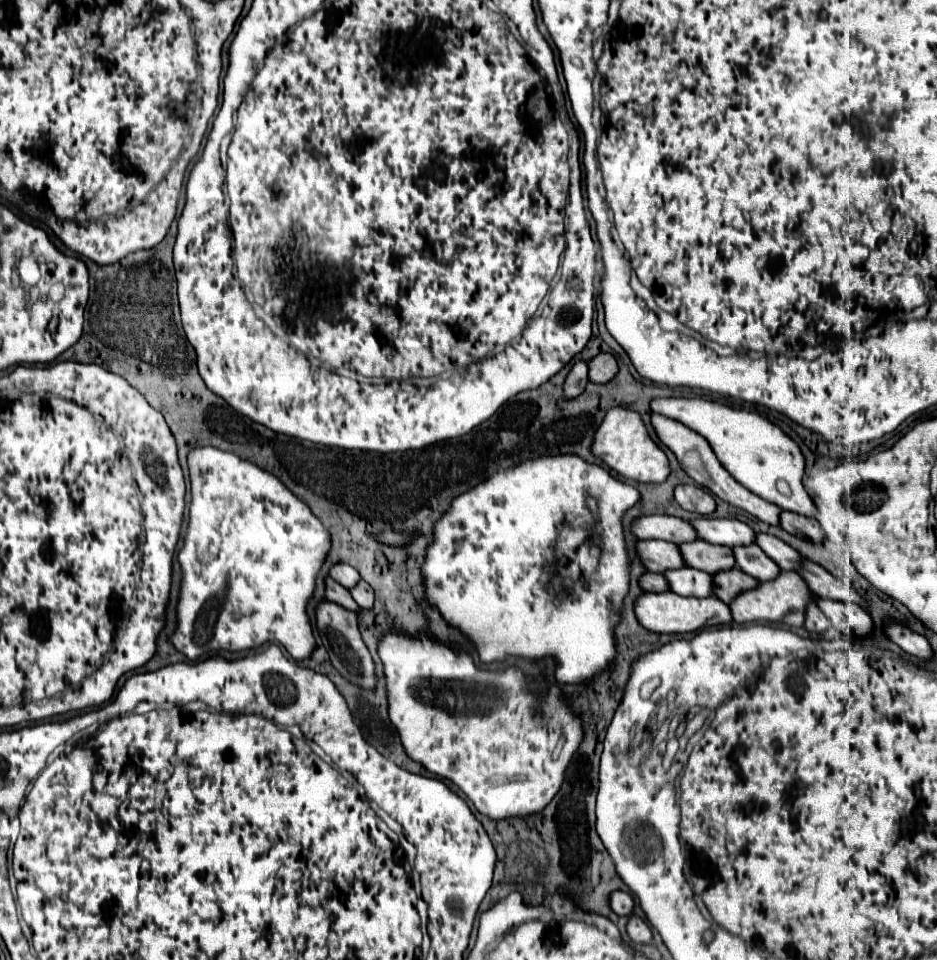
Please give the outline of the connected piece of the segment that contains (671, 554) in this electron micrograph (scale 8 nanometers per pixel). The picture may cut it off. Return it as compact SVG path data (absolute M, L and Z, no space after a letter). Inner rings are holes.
M640 541L638 555L648 571L664 573L668 569L686 567L680 547L668 541Z

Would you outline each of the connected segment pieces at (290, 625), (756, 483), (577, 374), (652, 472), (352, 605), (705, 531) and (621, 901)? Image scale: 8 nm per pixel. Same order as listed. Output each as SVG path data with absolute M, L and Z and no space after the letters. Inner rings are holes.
M210 445L206 447L198 447L198 449L190 449L188 453L188 469L190 469L190 515L188 515L188 531L184 537L184 545L178 553L178 563L182 569L182 581L180 581L180 597L178 597L178 605L176 605L176 631L170 637L170 643L184 653L188 659L198 659L210 651L248 651L248 649L256 649L268 641L276 641L280 643L296 661L304 661L308 657L312 657L314 649L316 649L316 639L312 633L312 625L310 625L310 617L308 617L308 603L316 591L316 579L318 573L328 557L330 551L330 533L328 529L322 525L322 521L312 513L312 509L298 499L278 477L274 477L272 473L266 473L264 469L258 469L254 463L250 461L242 461L238 455L222 451L222 449L214 449Z
M670 397L670 399L654 399L650 403L654 413L666 415L670 419L676 419L680 423L686 423L686 427L694 429L696 433L700 433L712 447L712 451L716 453L716 457L720 459L720 463L726 467L726 471L738 481L742 483L746 489L750 489L752 493L756 493L758 497L786 509L792 513L800 513L806 517L814 517L818 513L818 509L814 509L814 501L810 501L810 495L804 489L802 477L804 477L804 455L800 451L800 447L774 423L770 423L768 419L764 419L762 415L754 413L754 411L746 411L746 409L732 409L728 405L722 403L714 403L702 397ZM780 485L786 485L788 491L782 491Z
M576 361L574 367L570 369L566 383L564 383L564 395L566 397L578 397L588 383L588 363L586 361Z
M614 407L604 417L602 425L596 431L592 451L600 457L610 469L618 471L622 477L630 481L642 483L664 483L670 475L670 461L666 453L652 441L648 429L642 421L642 415L624 407Z
M326 579L326 599L332 601L332 603L342 605L344 609L354 611L354 613L360 613L362 611L362 607L350 597L350 591L344 589L342 585L338 585L334 579Z
M694 519L690 521L694 529L698 531L700 539L714 543L714 545L726 545L726 547L746 547L754 543L756 531L748 527L746 523L738 519Z
M614 891L610 897L610 905L616 915L630 915L634 909L634 899L626 891Z

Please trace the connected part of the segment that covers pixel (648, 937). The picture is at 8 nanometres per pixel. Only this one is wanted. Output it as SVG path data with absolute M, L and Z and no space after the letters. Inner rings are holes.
M636 915L630 917L626 929L628 929L628 937L632 939L632 943L650 943L652 941L652 931L650 931L648 923Z

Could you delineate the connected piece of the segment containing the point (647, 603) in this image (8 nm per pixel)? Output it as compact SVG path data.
M668 591L668 593L644 593L636 601L636 617L638 617L640 625L644 625L648 631L654 631L654 633L692 633L692 631L698 631L704 627L732 623L730 607L726 603L722 603L718 597L714 597L714 595L706 597L706 599L680 597L672 591Z

